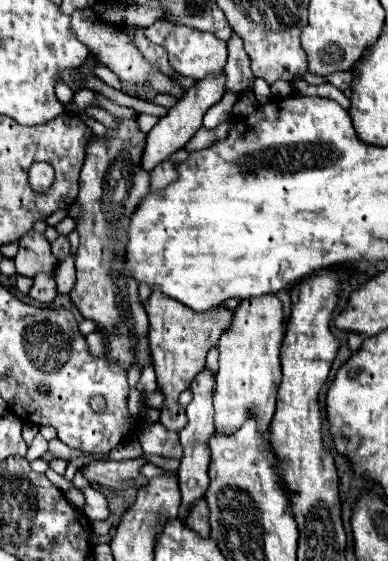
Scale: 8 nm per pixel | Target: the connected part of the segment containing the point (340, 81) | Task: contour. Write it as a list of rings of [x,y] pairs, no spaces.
[[[349,70],[349,72],[345,72],[345,74],[331,74],[331,76],[325,76],[325,80],[327,80],[329,84],[333,84],[335,88],[339,88],[339,90],[349,90],[351,80],[353,80],[353,72]]]

